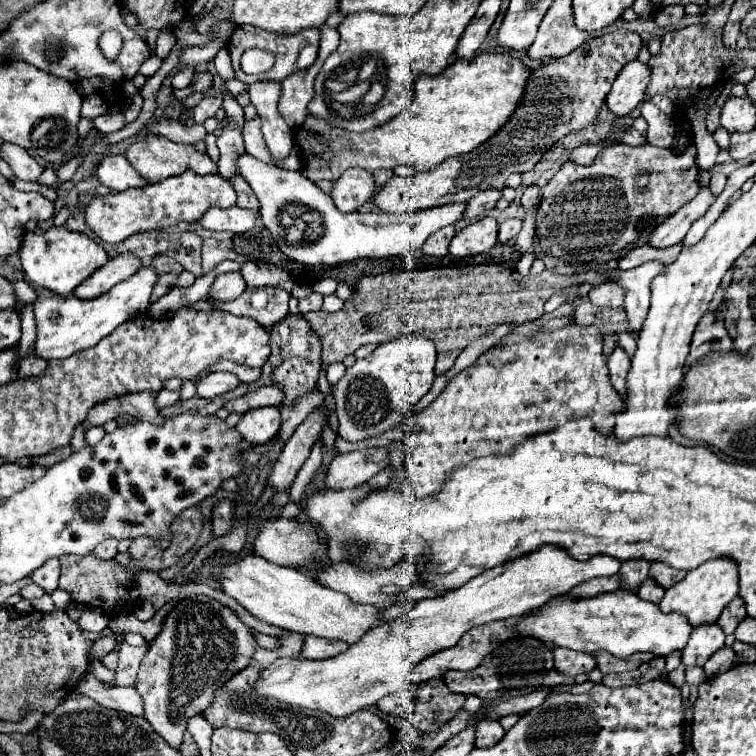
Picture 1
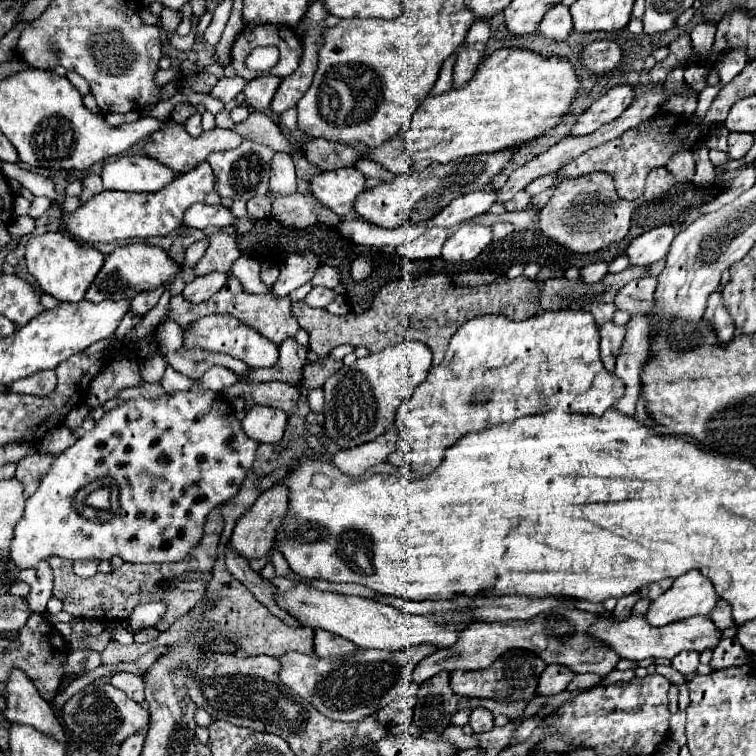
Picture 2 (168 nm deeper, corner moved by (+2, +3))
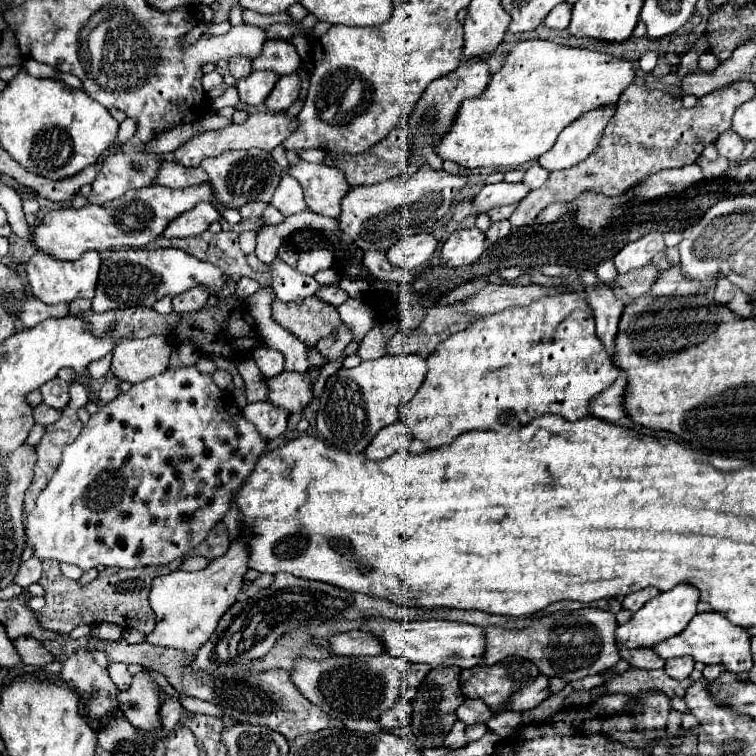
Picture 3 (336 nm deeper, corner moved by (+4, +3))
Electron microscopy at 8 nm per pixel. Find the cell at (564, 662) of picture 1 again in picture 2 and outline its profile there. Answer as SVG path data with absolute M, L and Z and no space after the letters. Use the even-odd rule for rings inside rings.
M548 664L546 670L540 676L540 684L538 684L538 694L540 696L550 696L550 694L558 694L562 690L566 690L566 686L570 684L570 680L576 674L570 670L570 666L562 666L562 664Z

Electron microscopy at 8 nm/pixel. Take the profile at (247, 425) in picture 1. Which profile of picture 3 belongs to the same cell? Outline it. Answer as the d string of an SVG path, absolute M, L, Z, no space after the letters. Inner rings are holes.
M252 402L246 404L246 408L242 410L244 418L248 422L252 422L256 426L256 430L260 432L260 436L264 440L272 440L278 438L280 434L284 434L286 430L286 422L288 422L288 414L274 406L272 402Z

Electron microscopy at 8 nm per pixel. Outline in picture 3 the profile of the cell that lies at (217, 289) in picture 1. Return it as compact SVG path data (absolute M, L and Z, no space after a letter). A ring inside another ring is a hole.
M200 286L196 290L188 290L186 294L178 294L172 298L172 310L178 314L184 312L196 312L198 308L202 308L208 300L208 290L200 290Z

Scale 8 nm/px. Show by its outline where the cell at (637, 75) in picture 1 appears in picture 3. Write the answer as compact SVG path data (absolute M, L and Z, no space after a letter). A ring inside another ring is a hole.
M616 108L592 110L592 114L586 114L584 118L580 118L580 122L574 122L572 126L568 126L568 130L562 130L552 150L540 156L538 164L548 172L554 172L554 170L572 168L582 160L586 160L592 154L592 150L598 146L600 134L608 124L608 120L612 118L614 110Z

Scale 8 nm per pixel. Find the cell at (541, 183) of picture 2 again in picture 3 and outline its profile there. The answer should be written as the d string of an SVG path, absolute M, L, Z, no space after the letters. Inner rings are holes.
M532 164L526 174L524 174L524 182L534 190L534 188L540 188L544 182L548 180L548 172L540 166L540 164Z

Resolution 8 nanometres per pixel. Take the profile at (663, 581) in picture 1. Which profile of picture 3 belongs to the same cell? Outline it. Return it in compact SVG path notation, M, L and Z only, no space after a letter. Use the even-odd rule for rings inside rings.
M644 588L642 592L636 592L636 594L630 594L630 596L626 596L624 598L624 602L622 602L622 608L626 608L626 610L632 610L632 612L636 612L636 610L640 610L652 596L658 596L660 592L658 590L652 590L652 588Z

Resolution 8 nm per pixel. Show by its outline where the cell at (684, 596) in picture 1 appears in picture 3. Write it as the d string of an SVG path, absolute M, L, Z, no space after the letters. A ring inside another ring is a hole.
M676 586L668 592L658 594L656 598L652 598L650 602L646 602L638 612L632 614L632 618L618 626L614 632L616 638L616 646L624 646L624 648L654 648L656 644L678 636L688 622L696 616L696 606L698 606L698 590L694 586Z

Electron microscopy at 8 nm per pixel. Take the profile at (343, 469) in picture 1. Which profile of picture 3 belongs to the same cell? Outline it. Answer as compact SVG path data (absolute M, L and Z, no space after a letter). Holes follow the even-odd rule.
M396 420L392 426L386 426L374 436L374 440L370 442L368 450L364 450L364 454L370 460L382 460L382 458L388 458L392 452L408 450L410 440L412 440L412 432L408 430L408 426Z

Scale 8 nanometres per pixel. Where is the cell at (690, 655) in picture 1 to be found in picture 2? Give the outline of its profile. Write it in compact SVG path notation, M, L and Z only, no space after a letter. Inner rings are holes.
M682 652L682 654L678 654L676 658L674 658L674 670L678 670L680 674L692 674L692 672L696 672L696 668L698 668L698 664L700 664L700 654L696 654L696 652Z

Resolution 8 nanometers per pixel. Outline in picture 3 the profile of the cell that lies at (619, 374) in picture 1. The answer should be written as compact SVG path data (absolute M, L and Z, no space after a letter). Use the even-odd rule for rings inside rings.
M582 270L578 278L588 294L588 304L594 310L596 334L602 340L604 348L612 350L624 304L602 280L598 280L594 270Z

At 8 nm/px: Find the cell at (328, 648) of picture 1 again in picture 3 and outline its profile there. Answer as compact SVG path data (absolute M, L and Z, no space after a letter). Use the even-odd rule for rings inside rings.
M364 630L336 634L330 640L330 648L332 648L332 652L336 652L340 656L378 656L378 654L384 654L382 642L374 634L364 632Z

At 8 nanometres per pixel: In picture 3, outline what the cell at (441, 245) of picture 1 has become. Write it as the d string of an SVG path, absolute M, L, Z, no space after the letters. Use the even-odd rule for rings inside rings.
M416 234L412 238L404 238L404 240L396 242L386 252L386 258L390 264L394 264L398 268L414 270L432 256L436 246L438 246L438 240L432 234Z

